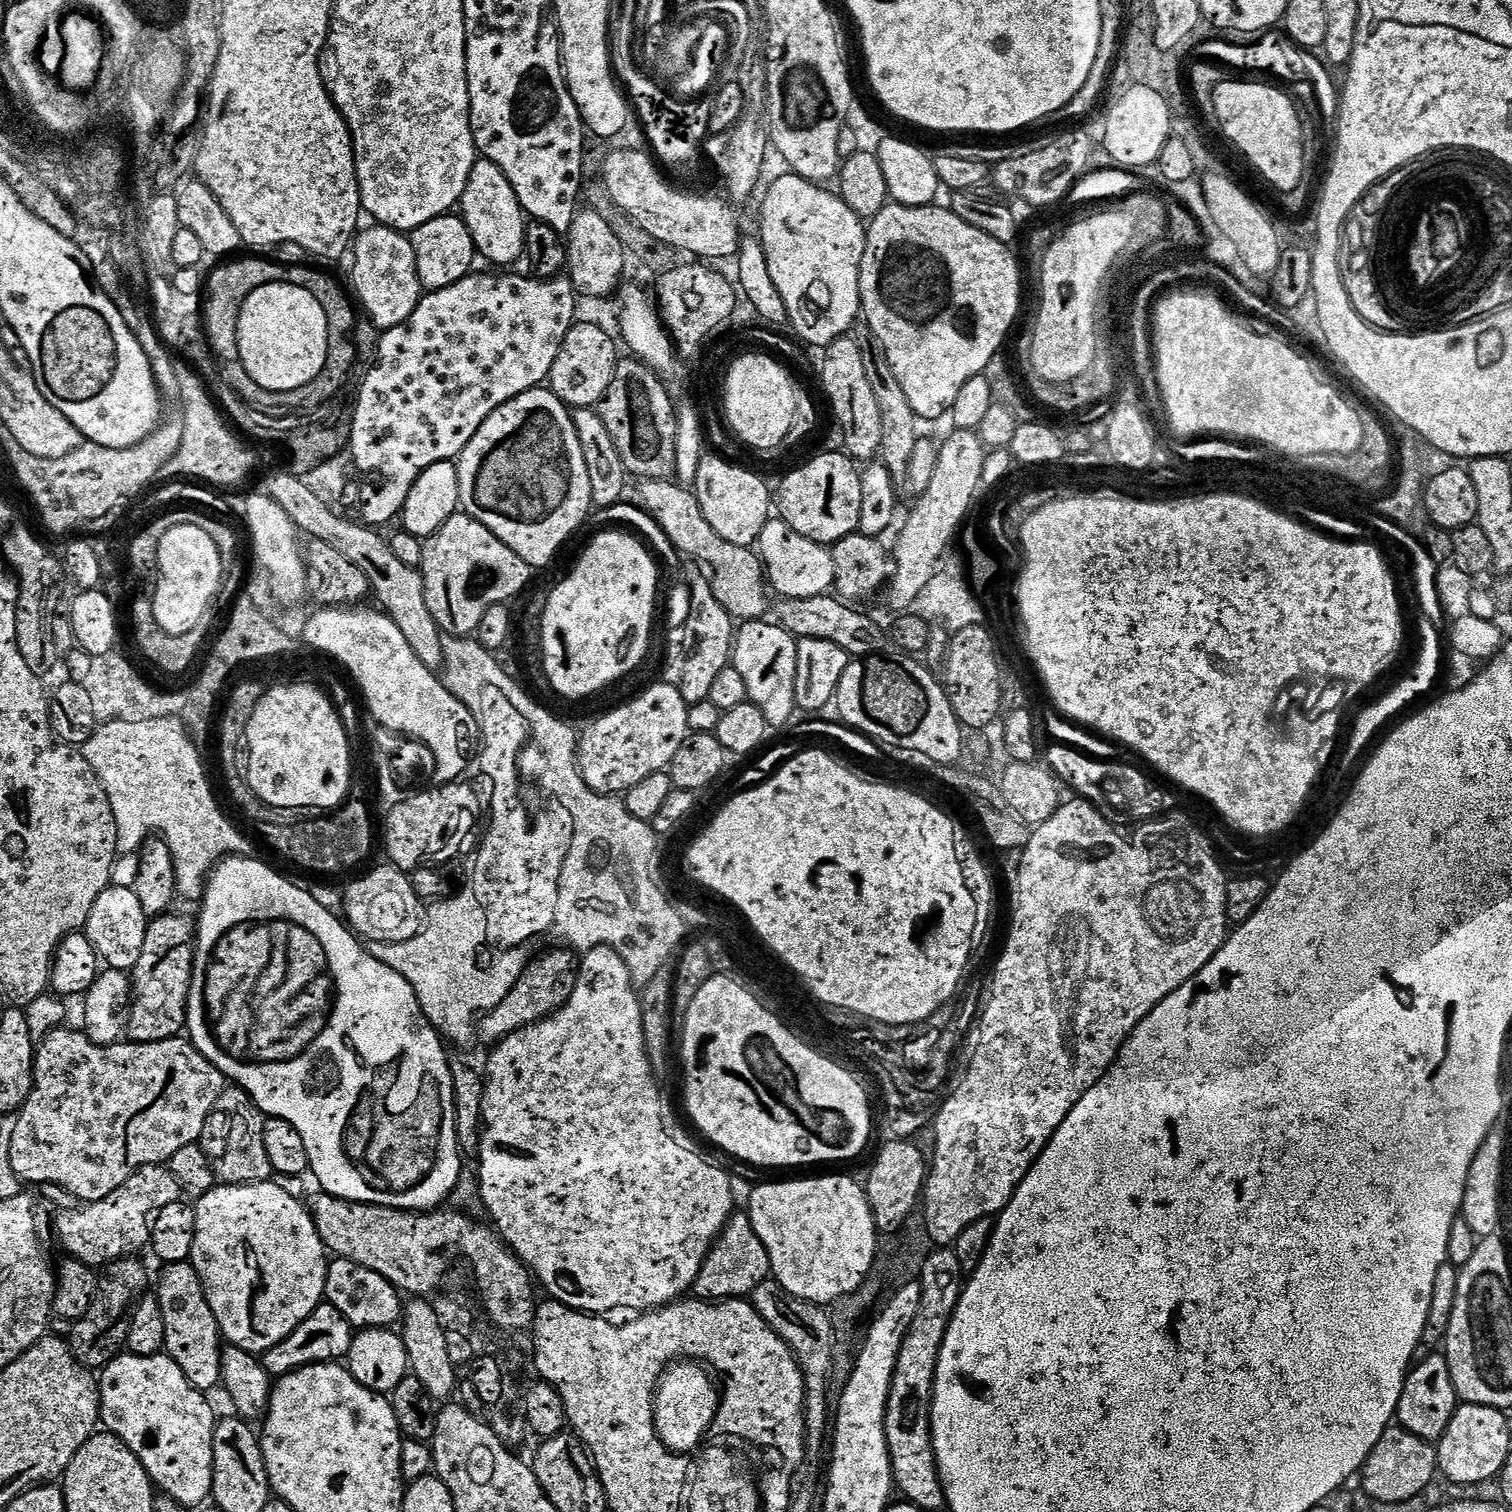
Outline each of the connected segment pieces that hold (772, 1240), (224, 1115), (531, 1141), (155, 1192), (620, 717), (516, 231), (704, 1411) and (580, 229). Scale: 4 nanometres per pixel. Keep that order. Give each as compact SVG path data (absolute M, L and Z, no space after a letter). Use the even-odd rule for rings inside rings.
M812 1176L809 1180L776 1180L773 1184L760 1184L748 1200L746 1214L758 1238L762 1238L762 1246L766 1246L771 1275L787 1292L794 1294L794 1298L831 1306L843 1296L857 1292L878 1259L878 1229L868 1205L865 1185L848 1176Z
M225 1087L218 1102L214 1102L214 1110L208 1115L204 1133L198 1141L210 1158L217 1181L225 1184L258 1184L273 1179L274 1173L264 1141L265 1119L264 1113L243 1088Z
M598 946L597 948L587 949L583 953L580 960L580 973L578 974L578 982L574 986L574 994L570 994L570 998L564 1003L564 1007L557 1010L553 1016L549 1016L546 1020L540 1020L536 1024L531 1024L510 1034L506 1039L501 1040L499 1044L491 1049L492 1057L488 1060L488 1072L486 1071L486 1083L484 1086L484 1122L482 1125L482 1135L480 1138L480 1150L478 1153L478 1161L480 1160L480 1196L484 1199L484 1208L492 1215L491 1223L494 1225L495 1231L499 1232L500 1239L516 1253L517 1258L526 1265L534 1273L535 1279L544 1283L544 1288L548 1291L547 1295L553 1300L560 1300L566 1306L577 1308L579 1312L589 1314L612 1314L608 1312L616 1312L619 1308L640 1308L636 1310L655 1310L664 1307L665 1304L671 1304L672 1301L681 1299L685 1295L684 1292L695 1285L698 1278L698 1270L702 1270L704 1259L707 1258L708 1252L712 1249L712 1245L716 1243L717 1236L724 1230L724 1225L732 1219L734 1209L732 1209L732 1180L719 1168L716 1164L707 1164L698 1153L692 1148L687 1148L684 1144L679 1144L670 1133L664 1129L664 1104L660 1101L660 1088L656 1085L657 1077L652 1070L652 1064L648 1061L648 1051L644 1045L644 1023L642 1022L642 1003L641 993L638 991L637 985L632 983L632 975L626 966L626 962L622 962L622 958L612 948L606 946Z
M151 1164L138 1170L114 1194L93 1204L84 1204L75 1211L61 1211L56 1220L60 1244L81 1264L107 1266L116 1260L131 1257L140 1243L150 1236L153 1217L171 1203L182 1200L178 1178L164 1164Z
M657 682L653 688L646 689L641 696L634 697L629 704L598 717L585 730L584 736L582 732L578 740L578 763L586 786L590 786L595 792L623 794L630 790L630 786L638 786L642 778L665 771L674 754L678 754L678 746L682 746L682 742L690 735L687 724L689 707L682 694L674 690L674 686Z
M477 159L466 182L466 190L458 205L458 212L474 238L474 246L481 257L492 264L512 264L524 256L526 213L514 194L514 186L494 162Z
M676 1361L667 1366L656 1387L656 1396L653 1408L655 1410L655 1430L660 1441L672 1452L680 1455L690 1454L691 1451L701 1447L701 1440L711 1431L713 1418L717 1414L720 1405L720 1390L712 1382L711 1373L697 1361Z
M591 210L577 211L570 230L566 233L566 251L568 263L566 275L572 281L572 287L581 297L608 296L621 287L620 275L624 272L626 253L622 242L618 242L618 234L606 226L603 218Z

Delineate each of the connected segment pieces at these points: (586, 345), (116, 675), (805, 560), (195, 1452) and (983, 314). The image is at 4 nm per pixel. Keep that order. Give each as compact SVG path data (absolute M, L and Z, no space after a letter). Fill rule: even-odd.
M573 323L572 329L566 334L547 378L553 394L572 410L595 409L599 405L606 390L610 390L610 378L614 378L618 359L616 344L608 337L606 329L596 324L580 323Z
M121 654L97 656L93 662L93 670L86 687L94 702L94 712L100 722L121 720L122 722L146 722L154 718L180 716L189 702L187 695L171 696L168 692L159 692L151 688L140 677L140 672Z
M781 518L769 519L768 524L762 530L758 541L758 555L764 565L766 580L773 589L777 588L781 597L790 600L805 600L815 596L825 595L835 585L834 562L832 561L831 551L823 544L816 544L810 538L798 534L797 530L791 528Z
M121 1354L104 1365L98 1376L100 1385L100 1419L103 1427L126 1445L142 1462L153 1485L163 1495L174 1498L185 1509L206 1501L212 1495L212 1463L214 1462L214 1430L218 1415L209 1397L198 1391L182 1374L182 1370L166 1354L133 1356Z
M890 202L877 216L871 217L866 228L868 241L862 258L860 275L860 306L863 319L874 337L882 344L894 377L898 378L907 401L921 421L936 420L939 416L947 417L951 413L954 398L958 398L958 390L962 390L962 386L966 386L970 378L983 374L993 356L1002 352L1004 339L1007 338L1008 331L1011 330L1012 323L1020 312L1020 268L1012 257L1013 249L1007 244L990 238L990 234L982 234L982 230L974 230L974 226L962 222L962 218L958 218L958 214L954 214L951 207L936 207L907 208L905 204Z

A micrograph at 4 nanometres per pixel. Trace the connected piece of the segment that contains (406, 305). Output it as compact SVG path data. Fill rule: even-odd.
M371 227L365 232L363 229L355 237L350 252L352 284L356 287L354 296L359 307L368 311L369 318L380 330L387 330L399 324L407 324L410 314L414 314L420 304L422 289L411 239L395 228Z

